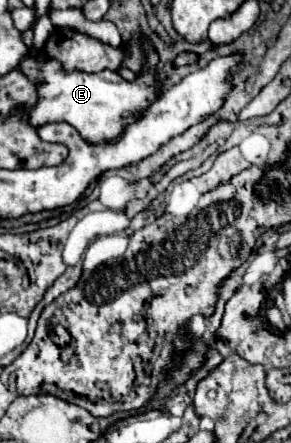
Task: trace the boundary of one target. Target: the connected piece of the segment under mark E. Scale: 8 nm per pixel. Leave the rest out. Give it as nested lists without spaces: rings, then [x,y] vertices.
[[[144,44],[146,48],[146,62],[148,70],[136,78],[134,82],[126,82],[118,72],[98,72],[98,74],[84,74],[84,72],[64,72],[60,62],[56,60],[40,60],[36,56],[22,58],[16,66],[18,72],[22,72],[38,92],[38,102],[34,106],[26,106],[24,112],[28,116],[28,124],[34,128],[40,128],[50,122],[68,122],[72,124],[80,136],[88,142],[114,142],[120,134],[124,124],[132,122],[138,112],[142,112],[148,102],[156,100],[156,64],[158,54],[152,50],[150,44]]]

